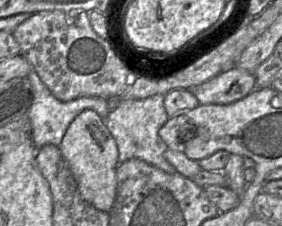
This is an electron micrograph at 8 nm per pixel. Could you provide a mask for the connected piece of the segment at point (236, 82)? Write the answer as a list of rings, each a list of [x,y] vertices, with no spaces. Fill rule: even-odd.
[[[234,66],[189,90],[199,104],[226,105],[243,99],[256,88],[254,73]]]

